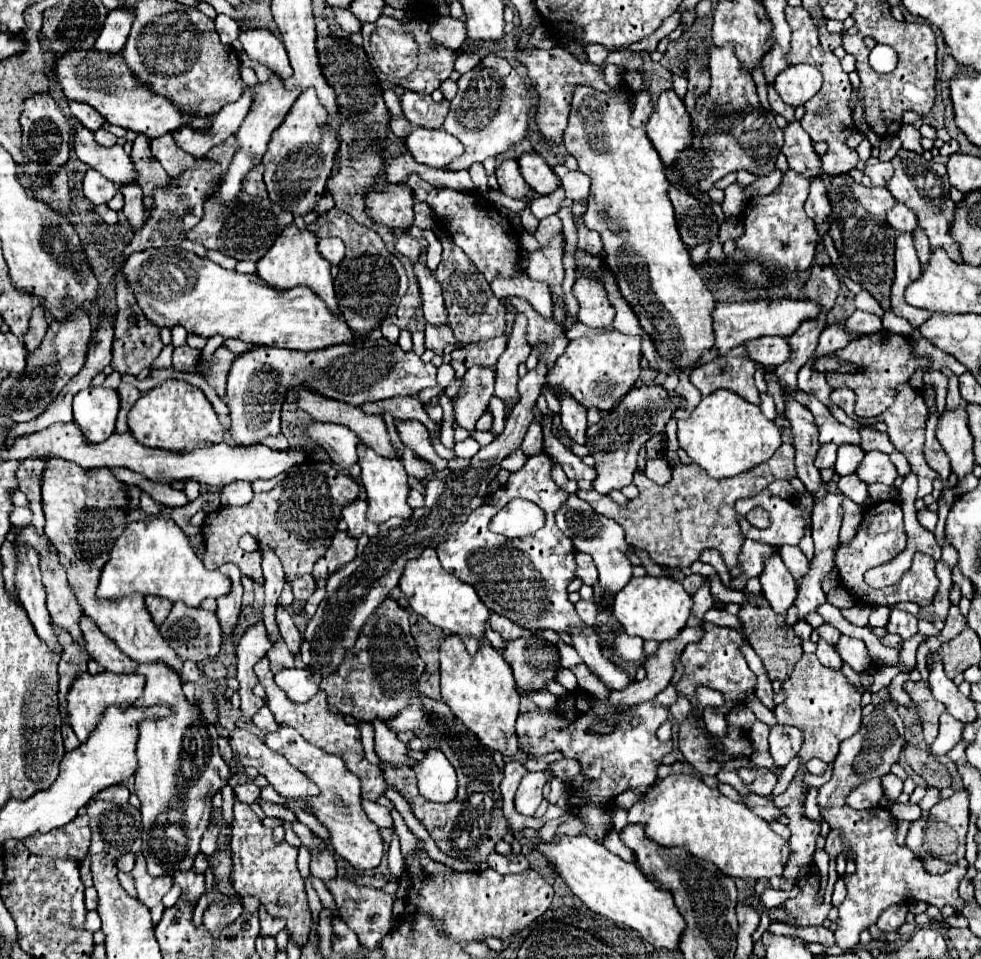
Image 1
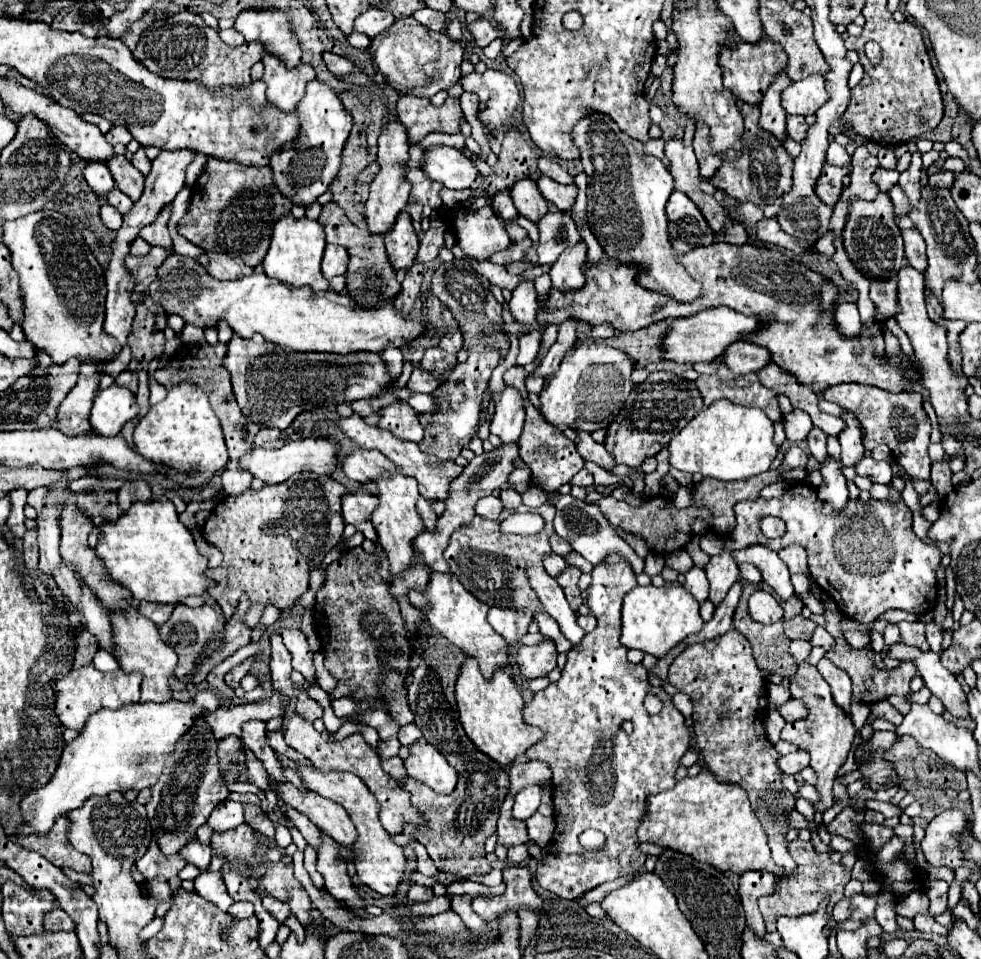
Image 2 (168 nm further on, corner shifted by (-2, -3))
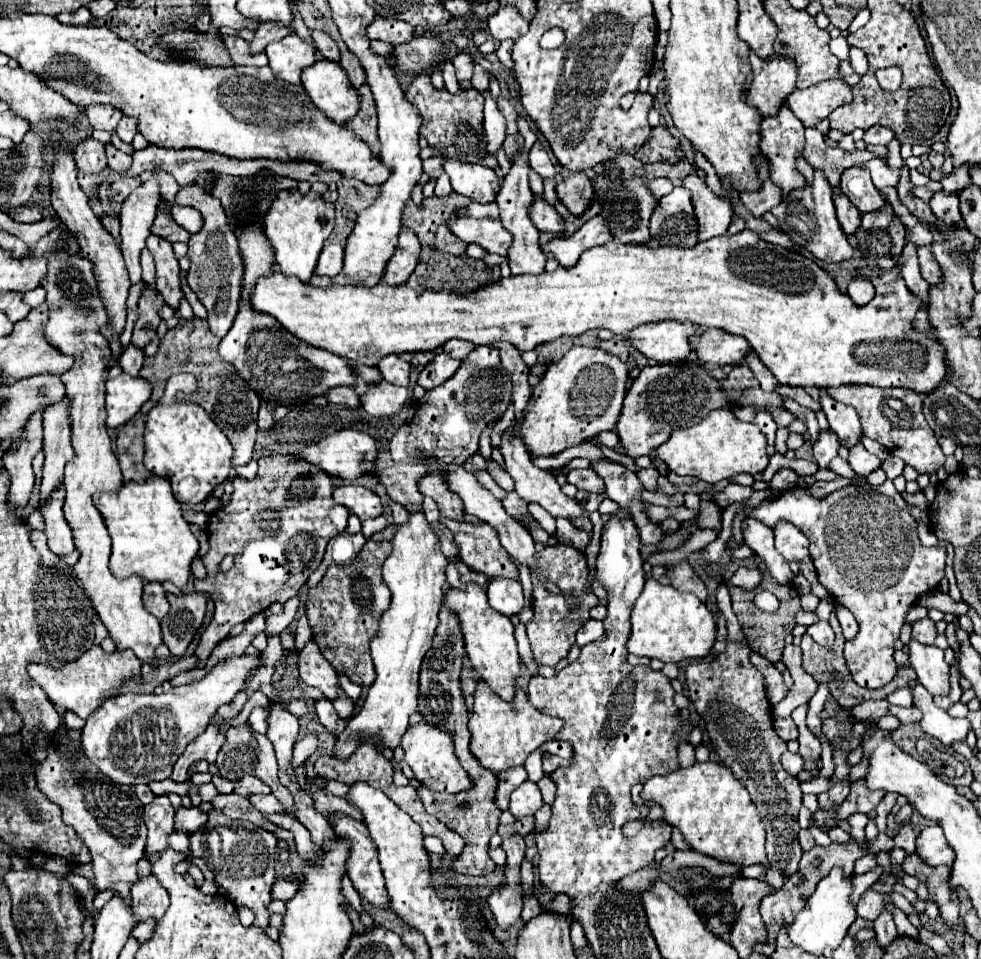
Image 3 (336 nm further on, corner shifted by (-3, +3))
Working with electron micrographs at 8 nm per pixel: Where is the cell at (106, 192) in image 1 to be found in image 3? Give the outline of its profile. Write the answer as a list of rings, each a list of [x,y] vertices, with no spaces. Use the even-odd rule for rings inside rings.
[[[87,136],[83,142],[75,146],[75,164],[81,172],[85,174],[99,174],[101,170],[107,168],[107,158],[105,158],[105,146],[97,142],[95,138]]]

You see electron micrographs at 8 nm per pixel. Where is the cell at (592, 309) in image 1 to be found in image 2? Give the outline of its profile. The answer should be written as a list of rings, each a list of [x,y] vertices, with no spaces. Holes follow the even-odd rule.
[[[604,322],[598,326],[590,326],[590,334],[592,334],[592,338],[612,338],[616,334],[616,330],[610,322]]]

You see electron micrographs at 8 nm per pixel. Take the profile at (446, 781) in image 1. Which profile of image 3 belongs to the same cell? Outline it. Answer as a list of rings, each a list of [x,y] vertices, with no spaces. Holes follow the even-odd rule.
[[[419,722],[415,726],[409,726],[407,732],[403,734],[401,748],[405,750],[405,762],[411,766],[415,778],[423,786],[427,786],[435,792],[451,792],[451,794],[473,788],[469,774],[463,770],[461,762],[455,756],[453,734],[447,728],[439,728],[439,726],[427,724],[427,722]]]

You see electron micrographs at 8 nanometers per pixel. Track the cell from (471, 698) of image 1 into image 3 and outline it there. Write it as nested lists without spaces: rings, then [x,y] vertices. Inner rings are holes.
[[[485,682],[477,684],[475,708],[469,718],[471,754],[479,760],[479,764],[483,768],[493,770],[493,774],[499,774],[513,766],[523,766],[533,750],[537,750],[541,744],[549,742],[549,740],[553,740],[557,736],[557,732],[563,728],[561,718],[553,718],[553,716],[547,716],[547,714],[535,710],[529,704],[529,700],[521,688],[515,694],[515,706],[517,706],[517,712],[511,708],[509,702],[501,700]]]

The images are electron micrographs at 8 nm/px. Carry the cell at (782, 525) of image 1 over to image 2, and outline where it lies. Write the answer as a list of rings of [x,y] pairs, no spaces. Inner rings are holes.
[[[794,484],[782,498],[742,500],[734,506],[734,512],[736,528],[726,538],[724,552],[720,556],[712,556],[706,566],[706,576],[710,580],[710,600],[714,606],[724,600],[730,586],[740,578],[739,566],[732,560],[730,552],[748,548],[752,540],[758,540],[775,552],[791,544],[800,544],[808,552],[810,574],[844,614],[862,624],[862,632],[870,632],[872,620],[888,608],[924,614],[936,602],[938,582],[934,568],[940,564],[942,552],[936,546],[922,542],[914,534],[912,512],[906,506],[890,508],[882,500],[870,500],[868,504],[850,500],[848,512],[844,512],[844,516],[830,516],[832,508],[824,508],[824,504],[816,500],[814,488],[806,484]],[[762,516],[782,518],[786,522],[784,536],[776,539],[765,537],[758,526]]]

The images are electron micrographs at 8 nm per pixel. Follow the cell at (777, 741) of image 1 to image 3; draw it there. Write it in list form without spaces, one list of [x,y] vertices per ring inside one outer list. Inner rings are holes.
[[[785,752],[785,754],[781,756],[781,764],[783,764],[785,772],[791,774],[791,776],[797,776],[797,774],[803,770],[803,758],[801,758],[799,754]]]

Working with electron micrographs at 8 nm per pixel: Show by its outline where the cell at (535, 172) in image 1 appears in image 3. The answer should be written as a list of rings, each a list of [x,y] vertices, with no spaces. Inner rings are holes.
[[[583,172],[571,174],[561,184],[557,184],[557,196],[567,206],[567,210],[571,214],[581,216],[591,206],[591,202],[593,202],[591,180]]]

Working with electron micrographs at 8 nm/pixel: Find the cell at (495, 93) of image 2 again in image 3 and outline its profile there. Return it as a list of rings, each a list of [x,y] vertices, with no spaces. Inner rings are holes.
[[[459,52],[455,58],[453,58],[453,64],[455,64],[455,70],[457,70],[457,80],[471,80],[473,76],[473,60],[467,52]]]

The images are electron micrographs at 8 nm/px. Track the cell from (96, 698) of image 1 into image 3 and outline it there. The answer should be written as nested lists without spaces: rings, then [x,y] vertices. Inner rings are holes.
[[[91,646],[81,658],[75,662],[65,664],[63,668],[55,670],[51,666],[43,664],[29,664],[27,666],[31,678],[47,692],[49,700],[67,712],[75,712],[81,718],[87,718],[97,706],[101,704],[101,698],[109,690],[119,690],[127,678],[141,676],[141,662],[131,650],[117,650],[113,654],[103,652],[101,646]]]

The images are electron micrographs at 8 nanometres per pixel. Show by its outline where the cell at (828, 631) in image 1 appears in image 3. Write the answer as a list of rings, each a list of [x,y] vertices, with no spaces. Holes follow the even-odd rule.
[[[815,622],[813,626],[807,628],[807,634],[821,646],[833,646],[833,640],[835,640],[835,634],[833,634],[833,628],[829,626],[829,622]]]

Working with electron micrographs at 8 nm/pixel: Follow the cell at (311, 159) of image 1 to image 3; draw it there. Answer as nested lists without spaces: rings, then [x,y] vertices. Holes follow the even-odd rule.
[[[319,60],[307,66],[303,70],[303,86],[313,104],[339,124],[349,122],[359,110],[359,94],[337,62]]]

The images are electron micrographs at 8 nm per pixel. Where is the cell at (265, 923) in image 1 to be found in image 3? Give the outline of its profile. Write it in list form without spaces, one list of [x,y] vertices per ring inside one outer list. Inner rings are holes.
[[[281,878],[281,880],[277,880],[275,884],[273,884],[273,890],[271,890],[271,896],[273,898],[277,898],[277,900],[283,900],[283,902],[287,902],[289,898],[293,898],[295,894],[297,894],[297,890],[299,890],[299,882],[297,882],[297,878],[293,880],[285,880],[285,878]]]

